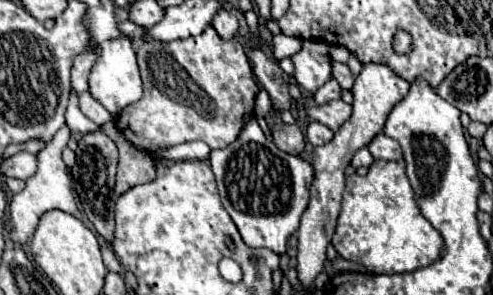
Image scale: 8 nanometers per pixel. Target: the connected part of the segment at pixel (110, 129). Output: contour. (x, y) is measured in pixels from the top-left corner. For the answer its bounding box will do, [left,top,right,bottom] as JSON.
[101,120,155,194]

